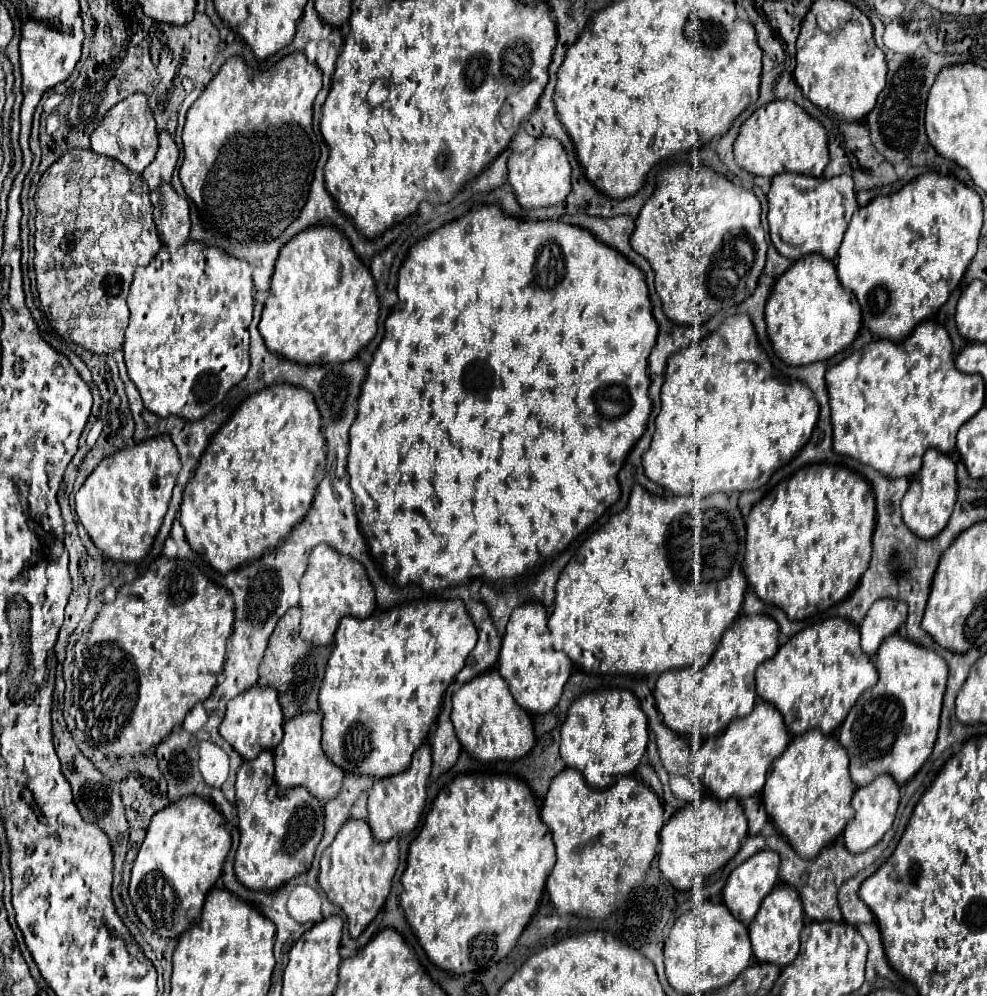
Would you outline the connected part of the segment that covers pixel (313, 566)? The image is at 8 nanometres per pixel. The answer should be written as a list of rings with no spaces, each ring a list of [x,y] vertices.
[[[316,545],[310,553],[308,569],[300,581],[300,607],[302,607],[302,629],[304,641],[314,645],[330,645],[334,641],[336,625],[342,617],[352,615],[356,619],[370,617],[374,611],[374,589],[368,581],[366,569],[342,553],[336,553],[328,545]]]

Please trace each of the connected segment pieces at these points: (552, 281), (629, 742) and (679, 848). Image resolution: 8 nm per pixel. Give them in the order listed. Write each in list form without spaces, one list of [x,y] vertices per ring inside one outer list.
[[[474,205],[464,217],[450,221],[442,225],[440,229],[428,233],[424,239],[420,239],[416,245],[410,247],[400,271],[398,271],[398,303],[392,307],[392,313],[388,315],[384,323],[384,339],[380,347],[374,353],[374,359],[368,367],[360,399],[358,399],[358,417],[352,423],[350,429],[350,453],[348,453],[348,475],[350,475],[350,487],[354,493],[354,503],[356,503],[356,515],[362,525],[362,533],[366,539],[366,545],[370,553],[378,559],[378,563],[384,567],[384,571],[398,583],[398,585],[408,585],[408,583],[418,583],[422,589],[444,589],[452,585],[464,585],[474,577],[484,577],[486,581],[504,585],[508,581],[514,581],[520,575],[532,573],[538,569],[546,559],[550,561],[556,557],[560,551],[564,551],[582,531],[586,531],[612,503],[618,501],[620,497],[620,487],[618,487],[618,471],[622,469],[624,459],[628,457],[630,449],[636,445],[636,441],[642,437],[646,431],[648,417],[652,413],[652,399],[650,399],[650,377],[648,377],[648,355],[656,343],[658,335],[658,325],[652,317],[652,305],[648,299],[648,287],[644,283],[644,273],[630,263],[622,253],[616,249],[604,245],[600,239],[596,239],[588,229],[568,225],[562,221],[520,221],[516,217],[506,215],[500,205]]]
[[[604,689],[580,695],[568,709],[562,725],[560,757],[566,767],[578,769],[592,787],[608,787],[618,775],[632,773],[648,745],[648,717],[628,689]]]
[[[708,797],[688,803],[676,811],[662,827],[658,853],[660,871],[676,889],[690,892],[691,900],[696,905],[702,905],[705,901],[703,892],[706,880],[738,853],[746,835],[746,817],[736,799],[718,801]]]

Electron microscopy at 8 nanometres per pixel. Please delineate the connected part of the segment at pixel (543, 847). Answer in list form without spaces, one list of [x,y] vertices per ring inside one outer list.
[[[464,773],[458,775],[450,785],[446,785],[438,797],[432,803],[430,813],[424,819],[424,827],[418,833],[418,837],[410,843],[410,853],[408,853],[408,865],[406,871],[402,875],[402,893],[400,893],[400,905],[404,909],[406,921],[412,927],[412,931],[416,933],[422,949],[426,951],[426,955],[430,957],[430,961],[444,969],[444,971],[452,971],[456,975],[462,973],[470,973],[470,971],[482,971],[488,969],[492,963],[502,961],[516,945],[520,933],[524,931],[524,927],[528,925],[528,921],[532,919],[536,907],[538,907],[538,899],[544,893],[544,885],[546,879],[556,863],[556,845],[552,841],[552,835],[548,831],[548,827],[542,823],[540,819],[540,809],[536,805],[536,797],[530,789],[530,785],[516,777],[516,775],[484,775],[484,773]]]

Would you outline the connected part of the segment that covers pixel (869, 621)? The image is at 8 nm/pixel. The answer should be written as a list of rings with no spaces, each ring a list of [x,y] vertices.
[[[898,599],[874,601],[874,605],[868,609],[860,625],[862,651],[866,655],[874,655],[884,637],[898,633],[900,625],[906,621],[906,615],[908,615],[908,605],[904,601]]]

